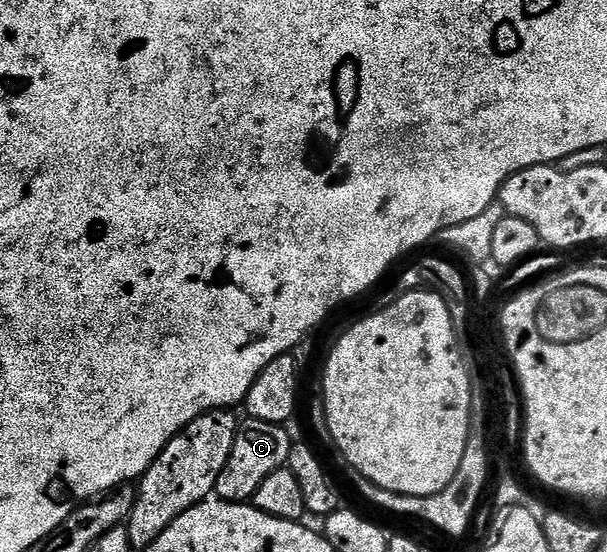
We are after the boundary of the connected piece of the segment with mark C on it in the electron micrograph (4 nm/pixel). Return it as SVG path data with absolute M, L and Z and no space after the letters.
M247 417L245 421L234 434L228 464L224 464L224 472L220 472L214 485L214 494L223 502L249 503L256 488L260 488L260 484L264 484L264 480L272 476L272 472L283 469L290 461L292 437L290 438L285 425L251 417Z

